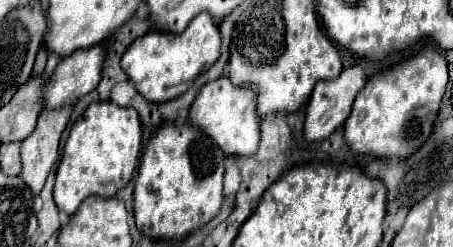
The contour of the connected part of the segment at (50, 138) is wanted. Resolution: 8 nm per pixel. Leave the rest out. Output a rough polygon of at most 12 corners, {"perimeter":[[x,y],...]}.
{"perimeter":[[71,107],[43,109],[21,143],[21,179],[41,193]]}

